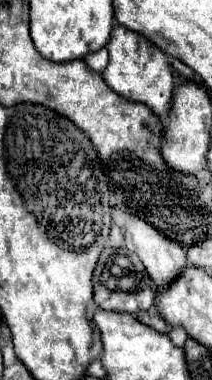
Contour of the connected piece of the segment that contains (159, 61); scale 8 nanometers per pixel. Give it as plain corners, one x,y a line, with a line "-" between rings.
119,24
111,32
107,52
109,52
109,64
103,70
103,80
109,84
109,88
113,88
119,96
131,102
145,104
161,122
167,120
175,90
175,80
167,54
159,50
155,44
151,44
147,38
143,38
141,34
131,32
129,28

